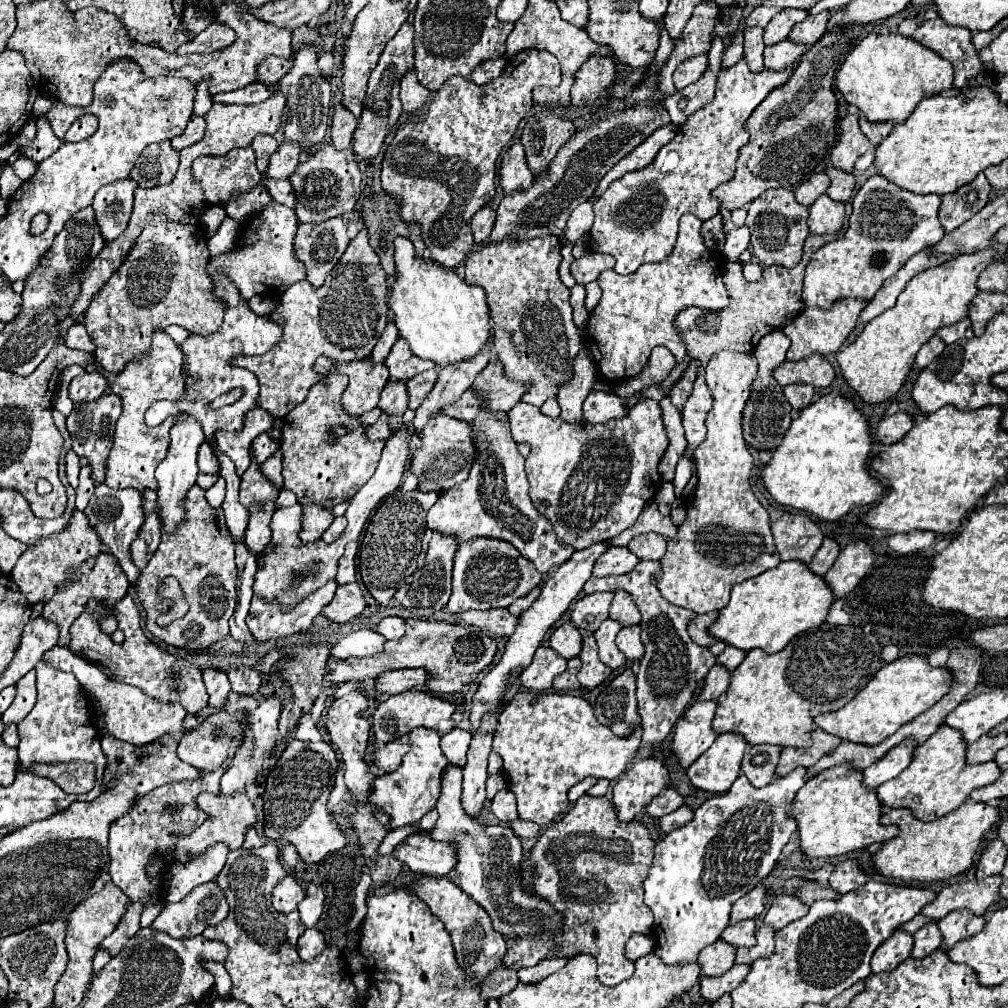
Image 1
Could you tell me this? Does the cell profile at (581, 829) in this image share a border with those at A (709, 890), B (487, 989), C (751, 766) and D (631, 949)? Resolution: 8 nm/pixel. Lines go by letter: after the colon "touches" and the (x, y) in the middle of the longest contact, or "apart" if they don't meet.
A: touches (643, 889)
B: touches (510, 968)
C: apart
D: touches (624, 950)

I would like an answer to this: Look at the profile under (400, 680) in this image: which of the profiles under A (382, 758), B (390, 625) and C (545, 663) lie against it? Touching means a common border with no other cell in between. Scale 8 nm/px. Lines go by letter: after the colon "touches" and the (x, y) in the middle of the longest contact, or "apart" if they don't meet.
A: apart
B: apart
C: apart

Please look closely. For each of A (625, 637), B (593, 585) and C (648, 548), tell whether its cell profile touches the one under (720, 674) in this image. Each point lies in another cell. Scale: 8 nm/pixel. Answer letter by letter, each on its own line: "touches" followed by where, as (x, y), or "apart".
A: apart
B: touches (707, 671)
C: apart

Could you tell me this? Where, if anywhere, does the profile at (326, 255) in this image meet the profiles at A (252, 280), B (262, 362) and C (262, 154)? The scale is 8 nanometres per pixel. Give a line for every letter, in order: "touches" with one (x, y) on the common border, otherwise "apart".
A: touches (295, 255)
B: touches (330, 272)
C: apart

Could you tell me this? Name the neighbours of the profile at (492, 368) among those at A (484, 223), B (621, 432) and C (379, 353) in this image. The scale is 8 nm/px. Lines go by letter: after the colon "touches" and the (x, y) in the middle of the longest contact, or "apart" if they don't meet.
A: apart
B: touches (513, 406)
C: apart

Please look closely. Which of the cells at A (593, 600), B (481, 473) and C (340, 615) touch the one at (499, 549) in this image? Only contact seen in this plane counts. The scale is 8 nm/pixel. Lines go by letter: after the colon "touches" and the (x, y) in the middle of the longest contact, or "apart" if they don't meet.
A: apart
B: touches (512, 545)
C: apart

